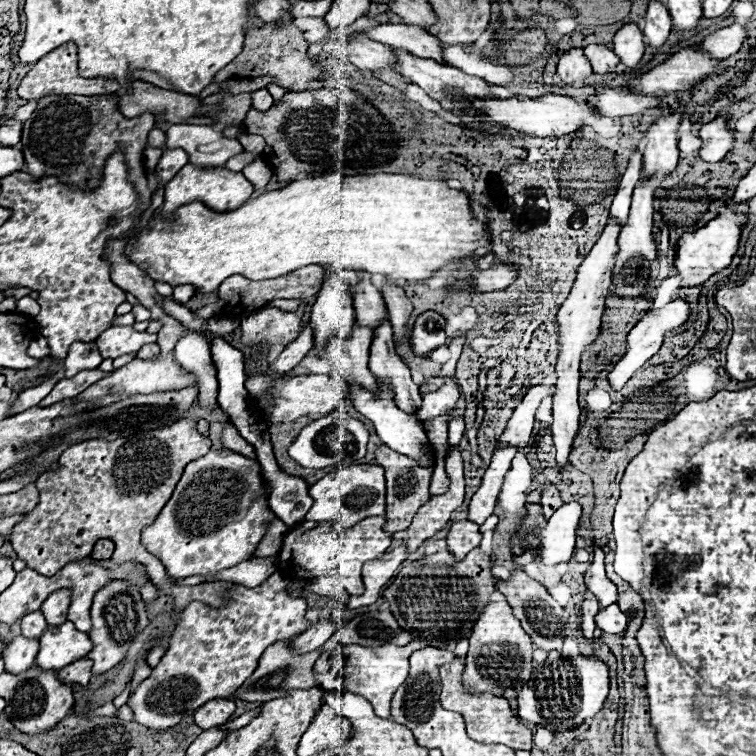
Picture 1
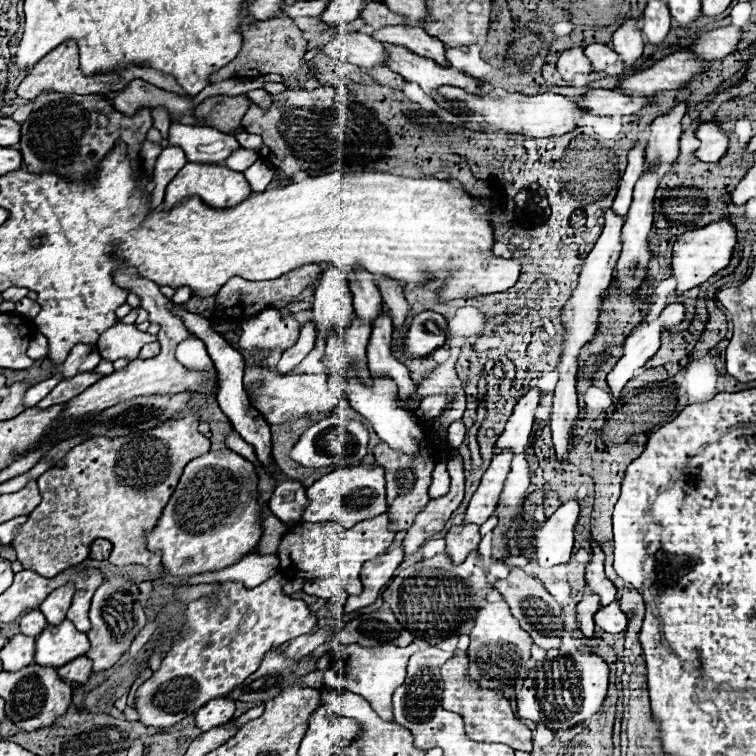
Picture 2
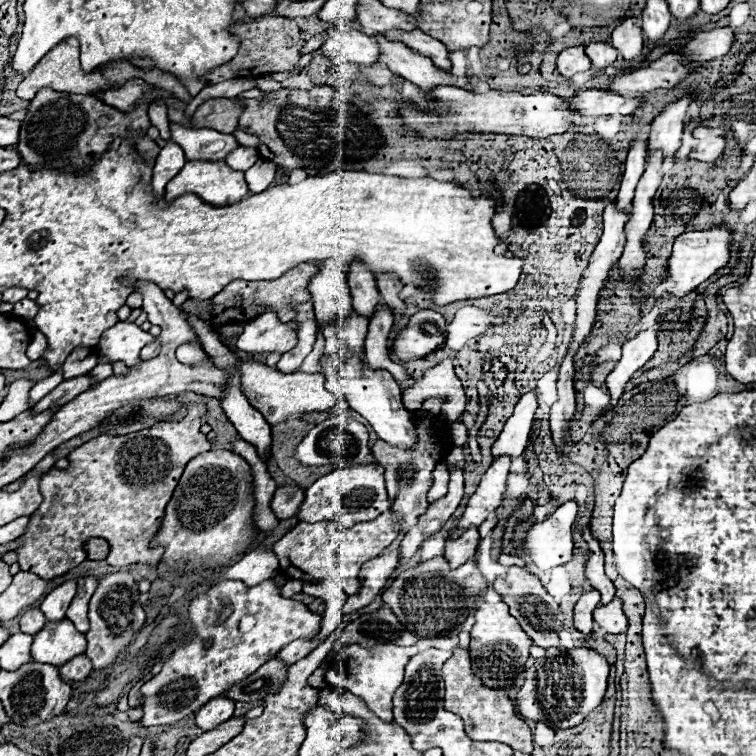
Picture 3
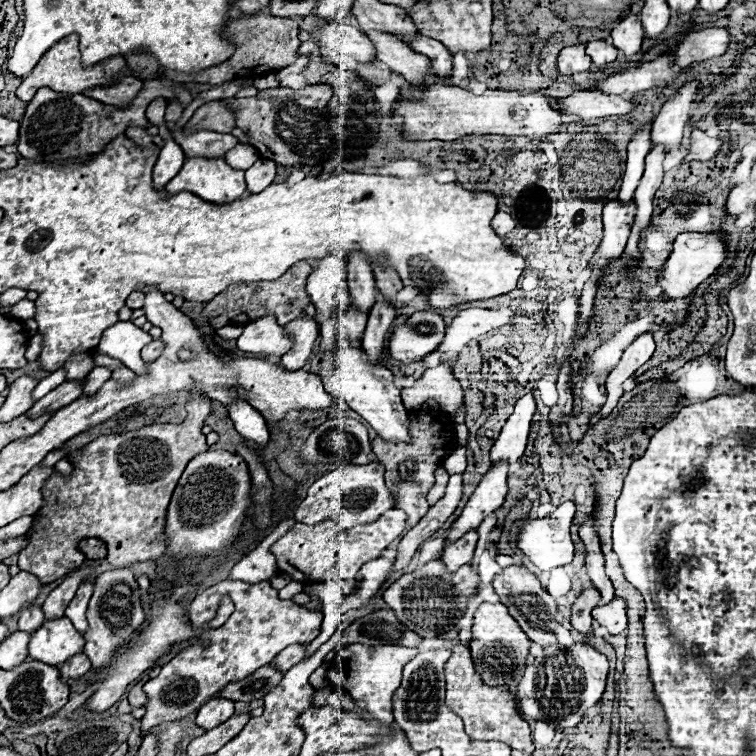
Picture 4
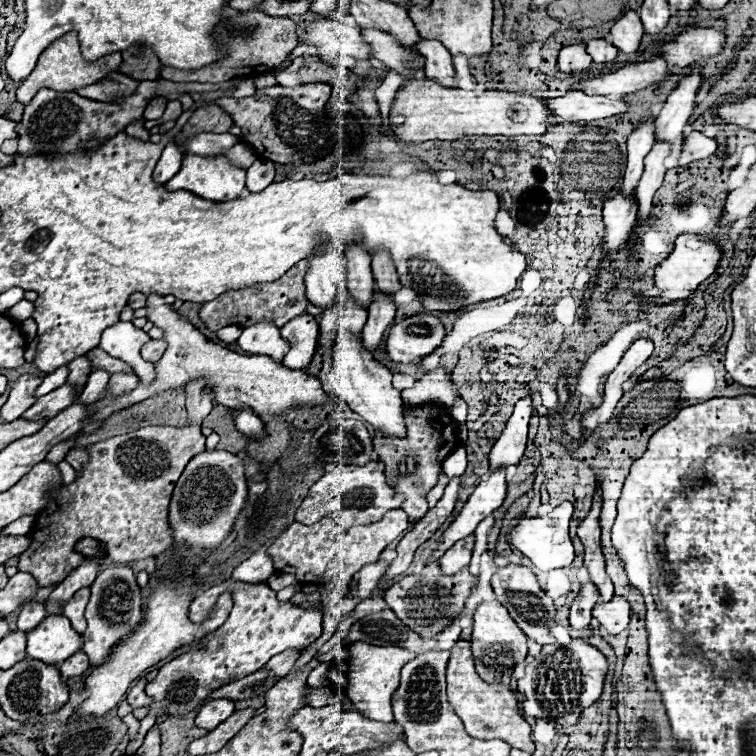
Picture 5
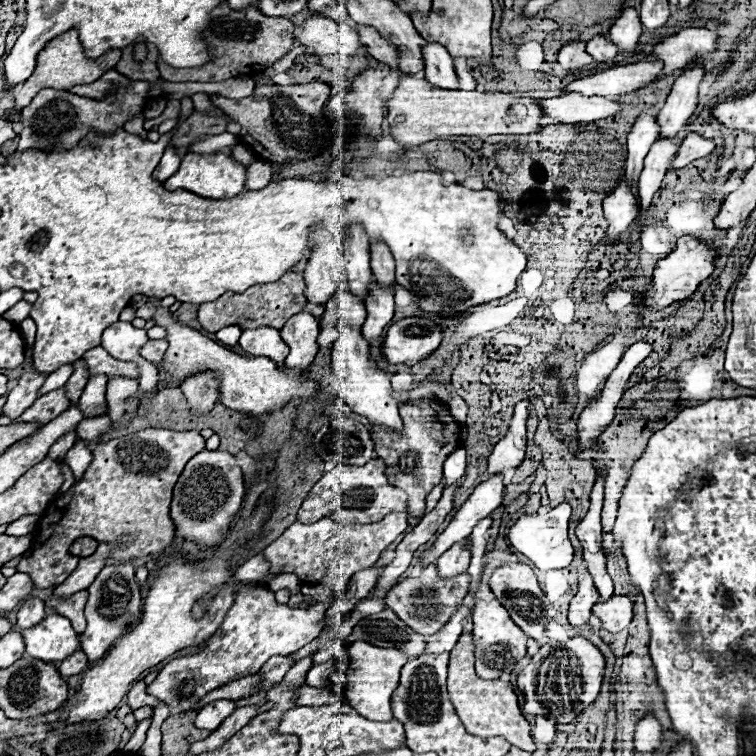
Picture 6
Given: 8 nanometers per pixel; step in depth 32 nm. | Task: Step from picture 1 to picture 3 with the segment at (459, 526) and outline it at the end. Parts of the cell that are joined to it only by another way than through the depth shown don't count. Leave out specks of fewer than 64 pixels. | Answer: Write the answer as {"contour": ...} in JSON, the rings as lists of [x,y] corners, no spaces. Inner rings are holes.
{"contour":[[[476,526],[466,528],[456,538],[448,536],[446,538],[446,552],[444,552],[444,556],[450,562],[450,568],[462,566],[476,552],[478,542],[480,542],[480,534],[478,534],[478,528]]]}

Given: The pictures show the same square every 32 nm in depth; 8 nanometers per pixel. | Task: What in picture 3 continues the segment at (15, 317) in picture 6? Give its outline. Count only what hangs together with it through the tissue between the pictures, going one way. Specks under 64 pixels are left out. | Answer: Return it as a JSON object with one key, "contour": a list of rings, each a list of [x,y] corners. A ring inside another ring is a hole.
{"contour":[[[24,298],[24,300],[16,302],[16,304],[14,304],[14,310],[12,310],[14,316],[24,318],[24,320],[32,320],[32,318],[36,316],[36,312],[38,312],[38,304],[32,302],[30,298]]]}

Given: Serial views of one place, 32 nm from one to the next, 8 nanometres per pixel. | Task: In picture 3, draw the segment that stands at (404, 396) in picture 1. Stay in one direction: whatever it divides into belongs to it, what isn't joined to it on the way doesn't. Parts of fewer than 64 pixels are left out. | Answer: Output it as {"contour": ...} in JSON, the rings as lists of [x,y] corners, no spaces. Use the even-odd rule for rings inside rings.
{"contour":[[[380,304],[376,310],[378,312],[374,314],[374,318],[370,318],[370,328],[364,344],[366,362],[372,370],[388,370],[396,378],[396,382],[400,382],[400,390],[406,392],[410,388],[410,384],[406,384],[410,376],[406,368],[394,362],[390,356],[390,332],[394,326],[392,310],[384,304]]]}

